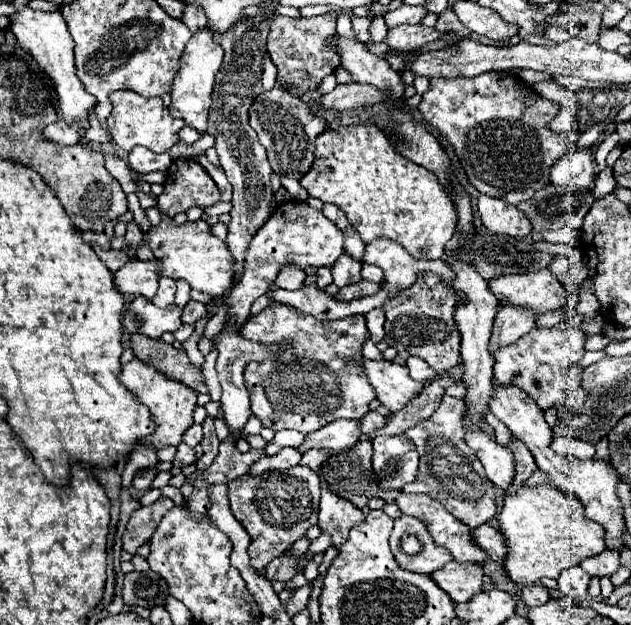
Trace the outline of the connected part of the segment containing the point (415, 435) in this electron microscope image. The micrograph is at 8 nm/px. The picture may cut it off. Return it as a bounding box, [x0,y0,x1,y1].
[403,395,497,528]

